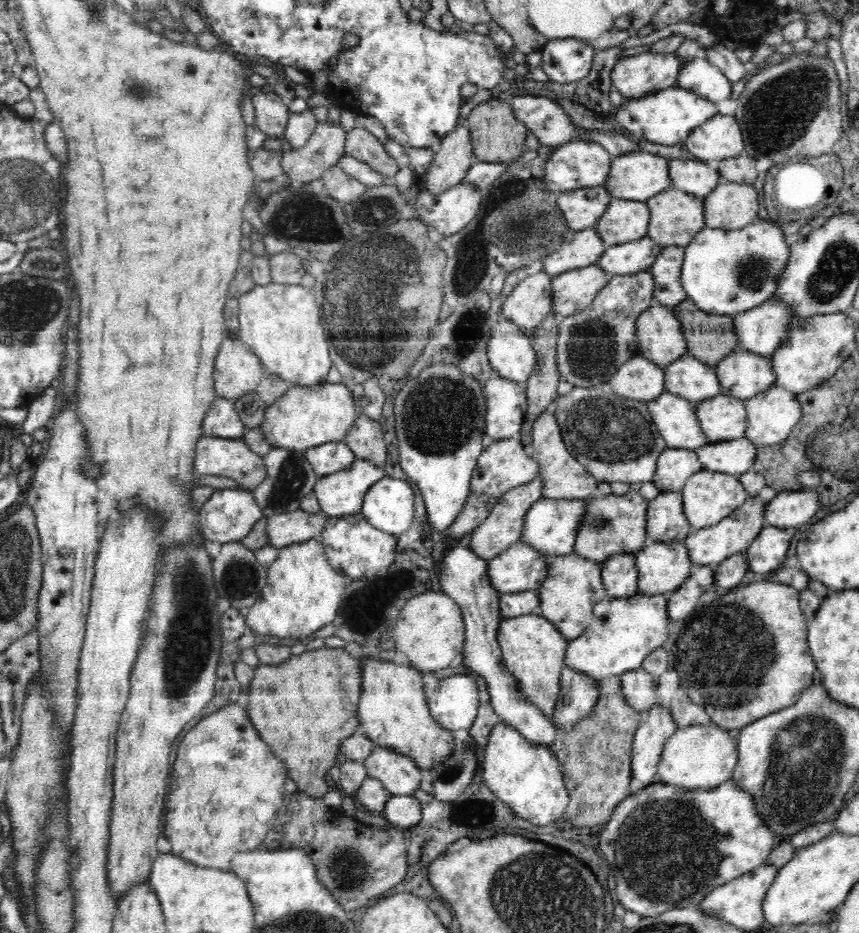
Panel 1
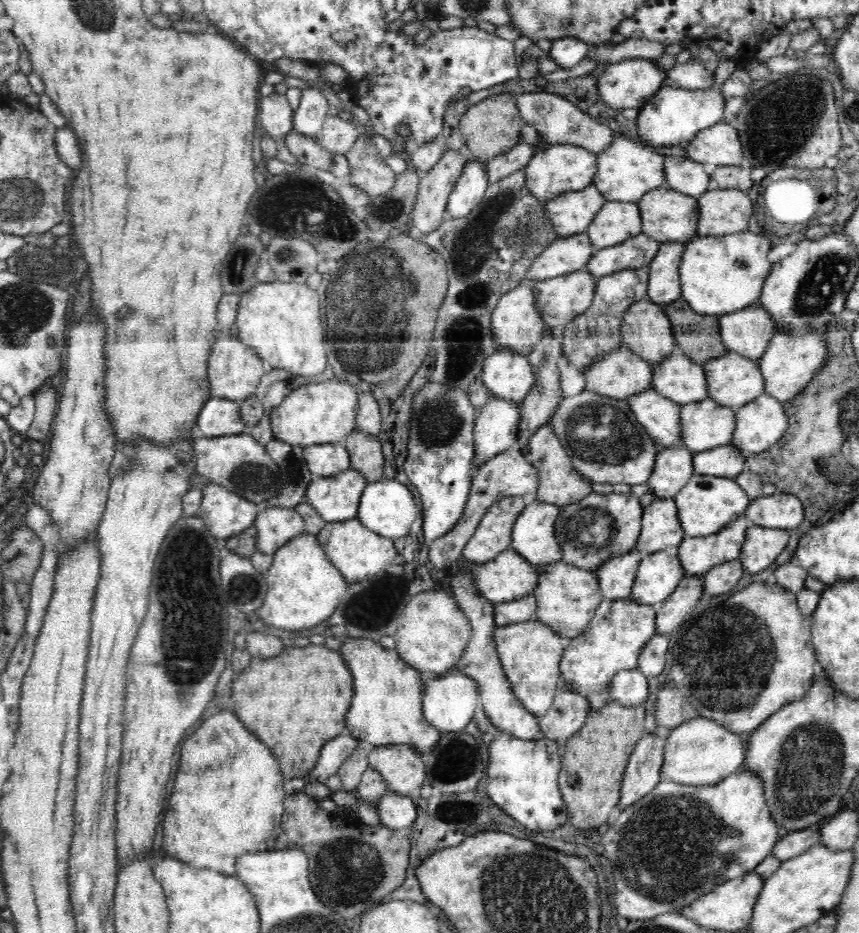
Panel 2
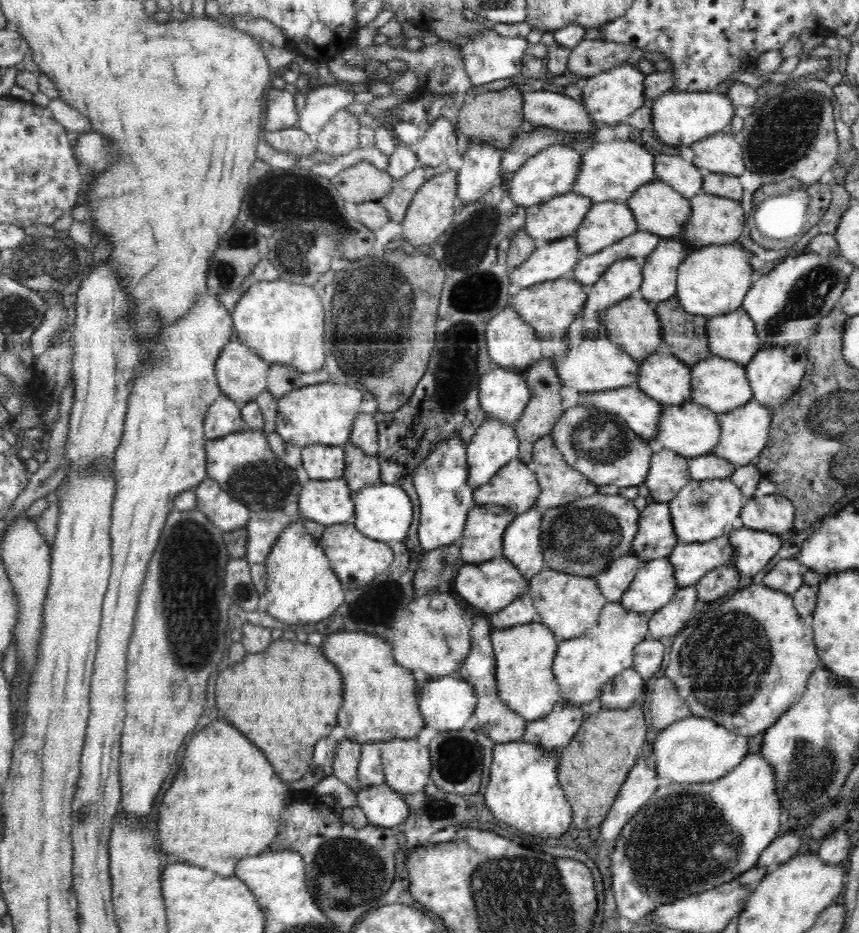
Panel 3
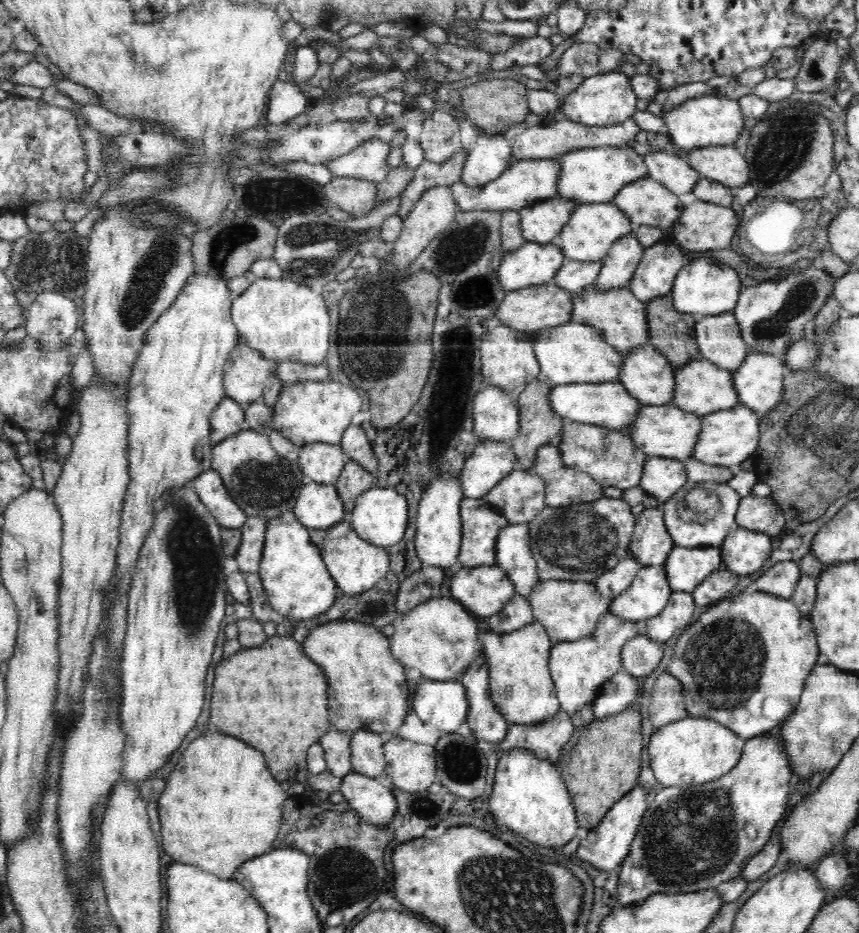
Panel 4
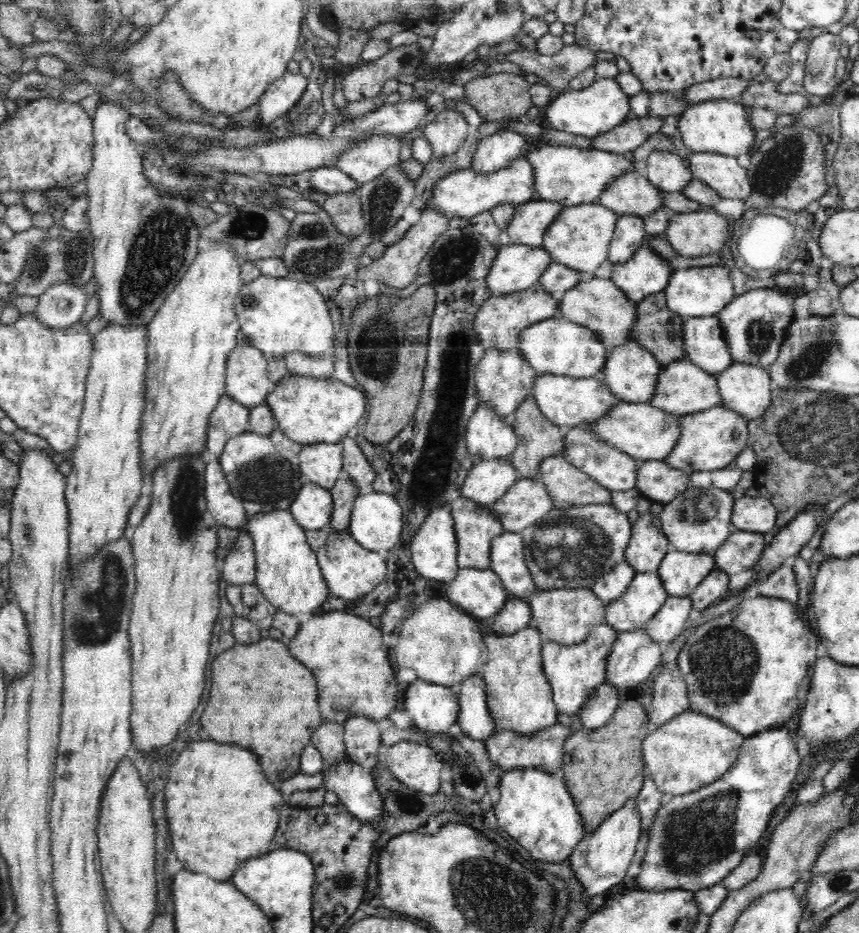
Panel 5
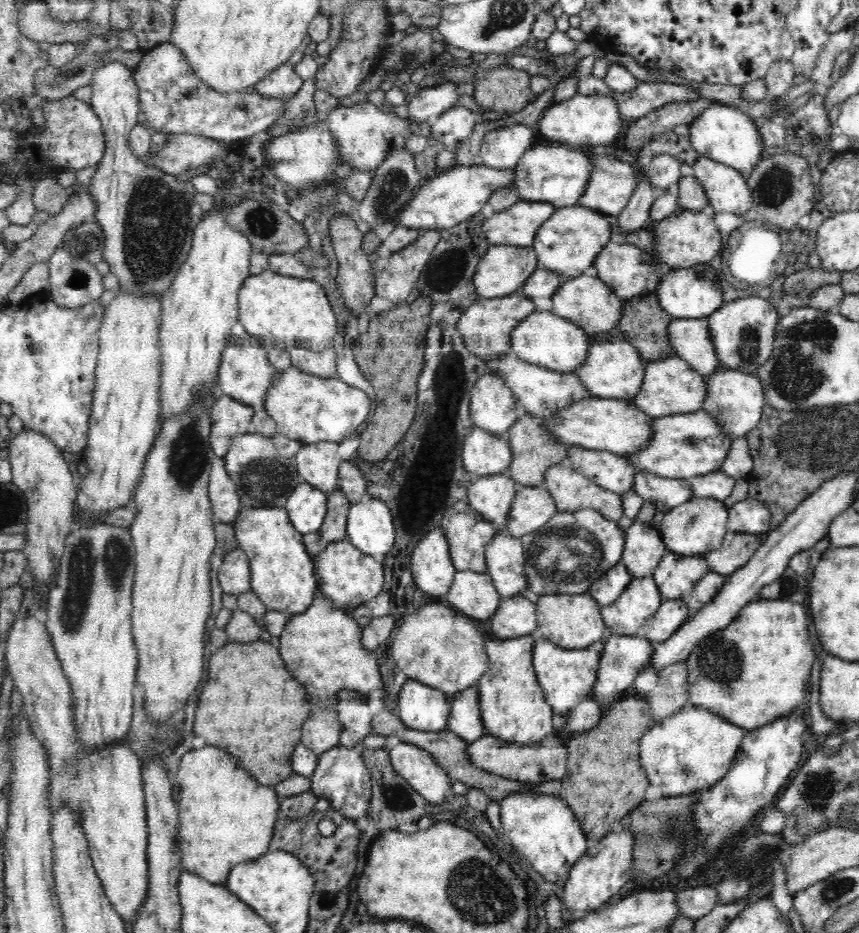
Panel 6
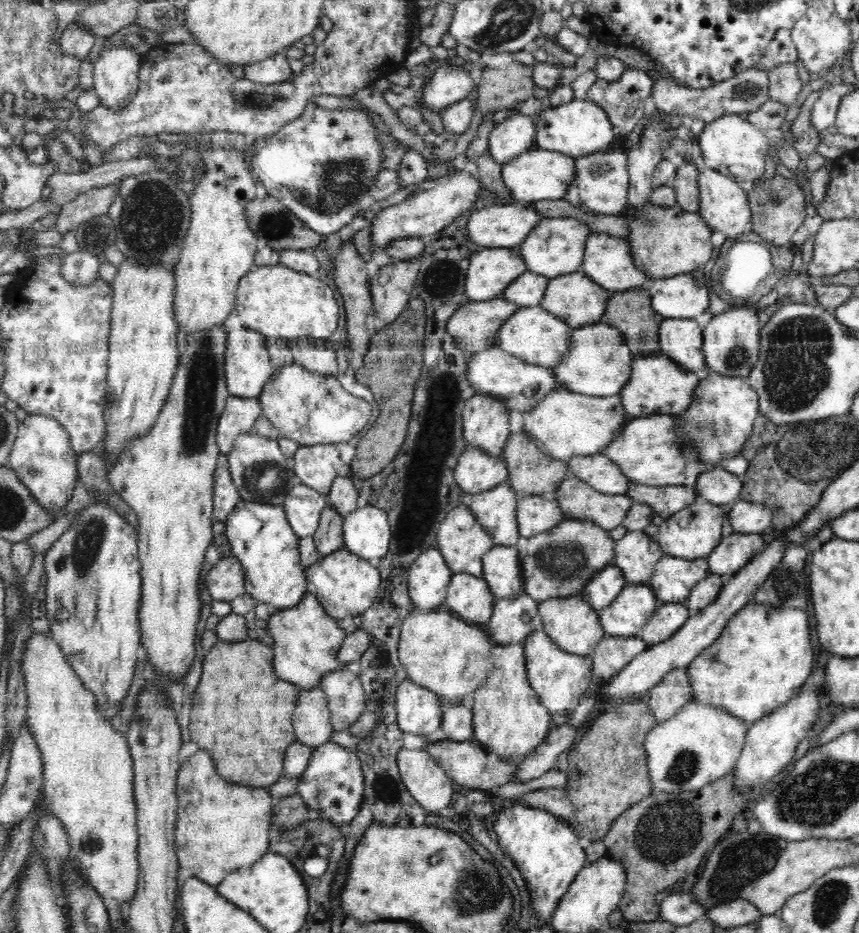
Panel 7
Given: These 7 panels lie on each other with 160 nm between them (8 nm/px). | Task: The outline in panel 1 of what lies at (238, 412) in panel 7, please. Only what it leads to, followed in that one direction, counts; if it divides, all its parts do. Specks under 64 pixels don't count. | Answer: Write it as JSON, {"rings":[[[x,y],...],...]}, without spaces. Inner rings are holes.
{"rings":[[[218,397],[203,419],[202,429],[206,437],[242,440],[248,430],[241,422],[232,399]]]}

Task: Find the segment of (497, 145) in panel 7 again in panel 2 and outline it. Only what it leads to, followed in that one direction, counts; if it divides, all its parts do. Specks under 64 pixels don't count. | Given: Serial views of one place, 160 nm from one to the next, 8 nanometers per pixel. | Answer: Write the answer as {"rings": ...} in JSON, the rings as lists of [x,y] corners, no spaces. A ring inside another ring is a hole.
{"rings":[[[470,159],[450,193],[446,204],[446,216],[462,218],[470,214],[472,209],[482,202],[489,183],[485,163]]]}

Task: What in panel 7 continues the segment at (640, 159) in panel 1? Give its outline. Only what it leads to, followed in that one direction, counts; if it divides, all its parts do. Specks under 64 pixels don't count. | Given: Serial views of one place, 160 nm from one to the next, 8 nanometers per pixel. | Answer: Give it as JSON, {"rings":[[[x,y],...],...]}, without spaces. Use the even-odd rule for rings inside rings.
{"rings":[[[532,148],[502,165],[501,177],[514,202],[563,199],[575,177],[576,159],[553,150]]]}

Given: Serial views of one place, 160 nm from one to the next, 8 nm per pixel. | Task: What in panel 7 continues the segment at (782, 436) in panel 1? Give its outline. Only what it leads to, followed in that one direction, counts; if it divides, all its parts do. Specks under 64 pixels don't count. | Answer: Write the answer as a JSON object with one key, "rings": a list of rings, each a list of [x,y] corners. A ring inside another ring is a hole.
{"rings":[[[654,415],[629,418],[620,436],[616,436],[597,453],[607,456],[631,482],[646,486],[693,485],[700,473],[715,468],[713,464],[698,460],[691,448],[685,448],[676,435],[679,415]],[[682,443],[682,446],[679,444]]]}

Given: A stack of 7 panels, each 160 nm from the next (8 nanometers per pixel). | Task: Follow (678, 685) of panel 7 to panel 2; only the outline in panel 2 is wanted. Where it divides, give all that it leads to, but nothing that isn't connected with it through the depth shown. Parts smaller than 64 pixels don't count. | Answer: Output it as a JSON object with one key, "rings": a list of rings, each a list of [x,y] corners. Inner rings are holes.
{"rings":[[[667,683],[665,688],[658,692],[656,720],[660,726],[676,728],[679,724],[696,717],[698,717],[696,709],[690,706],[681,692],[674,690],[674,685]]]}

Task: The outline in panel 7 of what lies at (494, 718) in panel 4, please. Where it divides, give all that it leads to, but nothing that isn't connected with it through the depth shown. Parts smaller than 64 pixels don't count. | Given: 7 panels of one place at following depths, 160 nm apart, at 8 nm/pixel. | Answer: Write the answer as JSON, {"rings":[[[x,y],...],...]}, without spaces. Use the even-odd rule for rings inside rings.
{"rings":[[[469,701],[445,706],[439,735],[456,742],[473,738],[473,709]]]}

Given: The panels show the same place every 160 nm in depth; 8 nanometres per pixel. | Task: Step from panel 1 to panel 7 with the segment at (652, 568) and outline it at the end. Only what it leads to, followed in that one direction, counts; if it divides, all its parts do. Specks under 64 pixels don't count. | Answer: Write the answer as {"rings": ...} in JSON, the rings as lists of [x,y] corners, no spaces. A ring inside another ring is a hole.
{"rings":[[[628,582],[612,604],[600,610],[599,621],[606,635],[637,636],[658,604],[656,595],[647,582]]]}

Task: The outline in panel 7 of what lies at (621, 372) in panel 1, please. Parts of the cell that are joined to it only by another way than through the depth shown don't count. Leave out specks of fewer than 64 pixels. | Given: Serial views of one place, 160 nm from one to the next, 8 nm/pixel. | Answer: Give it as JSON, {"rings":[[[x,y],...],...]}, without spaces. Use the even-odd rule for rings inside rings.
{"rings":[[[540,305],[519,307],[502,326],[497,334],[499,349],[505,350],[520,361],[537,366],[554,368],[566,358],[569,349],[571,327],[563,319],[548,312]]]}

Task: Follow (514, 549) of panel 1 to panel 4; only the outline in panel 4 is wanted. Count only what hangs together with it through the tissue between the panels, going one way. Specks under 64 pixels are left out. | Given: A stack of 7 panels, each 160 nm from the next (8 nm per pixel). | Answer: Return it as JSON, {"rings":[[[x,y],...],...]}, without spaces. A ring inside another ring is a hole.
{"rings":[[[501,566],[457,568],[450,580],[450,598],[473,614],[492,616],[499,613],[515,593],[514,585]]]}

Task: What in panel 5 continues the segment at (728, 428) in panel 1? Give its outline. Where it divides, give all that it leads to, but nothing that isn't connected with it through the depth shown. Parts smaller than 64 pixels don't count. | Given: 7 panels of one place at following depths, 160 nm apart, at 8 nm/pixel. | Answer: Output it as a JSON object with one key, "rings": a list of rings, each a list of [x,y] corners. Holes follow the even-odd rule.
{"rings":[[[621,402],[612,407],[608,414],[600,420],[584,427],[596,437],[600,444],[613,446],[637,459],[639,462],[650,460],[663,460],[671,453],[676,441],[680,438],[680,425],[678,417],[672,416],[659,408],[651,406],[648,402]]]}

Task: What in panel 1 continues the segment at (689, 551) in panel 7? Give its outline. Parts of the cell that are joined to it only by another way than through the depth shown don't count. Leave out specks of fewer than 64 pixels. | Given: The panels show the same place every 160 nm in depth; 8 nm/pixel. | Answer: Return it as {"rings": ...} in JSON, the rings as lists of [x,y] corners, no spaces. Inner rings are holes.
{"rings":[[[700,470],[688,478],[681,491],[684,498],[684,514],[691,530],[700,530],[718,524],[722,518],[732,515],[749,498],[739,475]]]}

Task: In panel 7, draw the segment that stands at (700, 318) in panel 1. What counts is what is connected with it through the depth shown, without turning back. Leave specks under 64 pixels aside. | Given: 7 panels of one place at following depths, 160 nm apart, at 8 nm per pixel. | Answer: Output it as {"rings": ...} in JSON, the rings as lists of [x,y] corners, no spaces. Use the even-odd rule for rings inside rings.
{"rings":[[[640,287],[612,292],[607,302],[606,310],[599,318],[600,323],[609,324],[623,334],[626,346],[631,350],[634,358],[660,352],[658,329],[662,320],[664,318],[657,312],[654,312],[652,308],[649,291],[645,291]]]}

